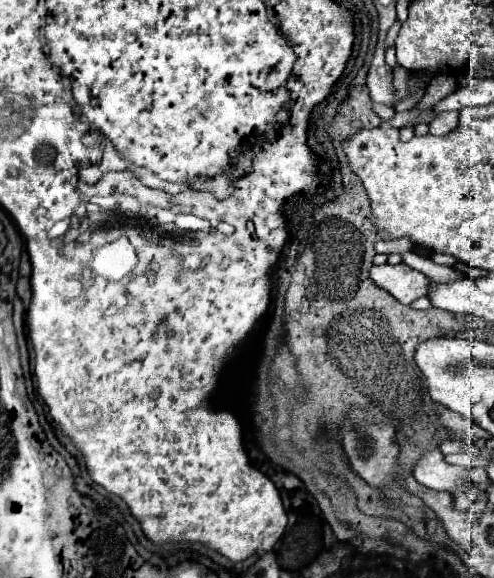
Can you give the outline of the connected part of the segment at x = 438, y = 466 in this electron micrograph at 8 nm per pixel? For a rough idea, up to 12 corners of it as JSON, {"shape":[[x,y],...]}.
{"shape":[[439,448],[413,468],[413,478],[427,488],[453,494],[455,508],[469,510],[461,486],[471,484],[467,470],[445,462]]}

